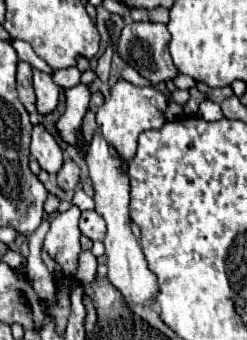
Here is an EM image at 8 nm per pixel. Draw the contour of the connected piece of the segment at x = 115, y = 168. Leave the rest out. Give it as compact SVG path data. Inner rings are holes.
M101 132L93 134L93 140L89 144L85 162L89 166L89 178L93 180L95 188L95 212L103 216L107 222L107 236L103 240L105 244L105 256L109 266L109 282L121 290L127 304L151 304L157 294L157 280L155 274L147 268L147 260L143 256L143 250L131 230L131 212L129 212L129 174L123 158L119 152L103 138Z

